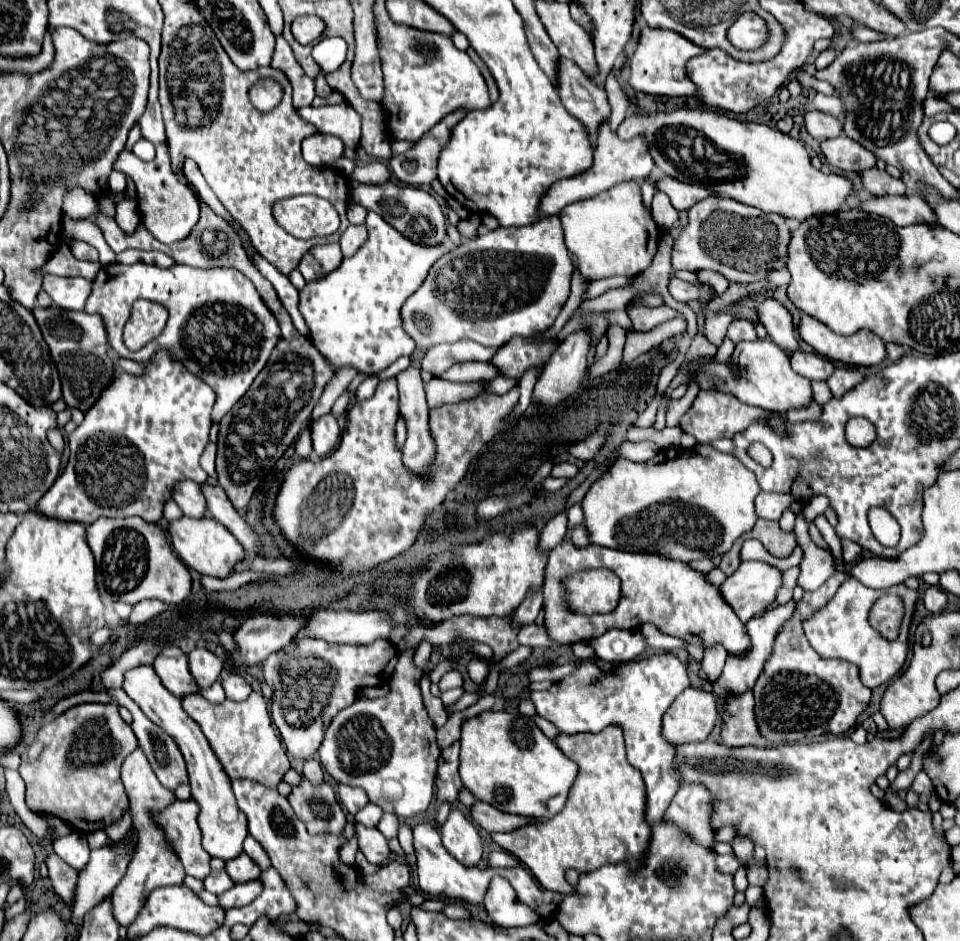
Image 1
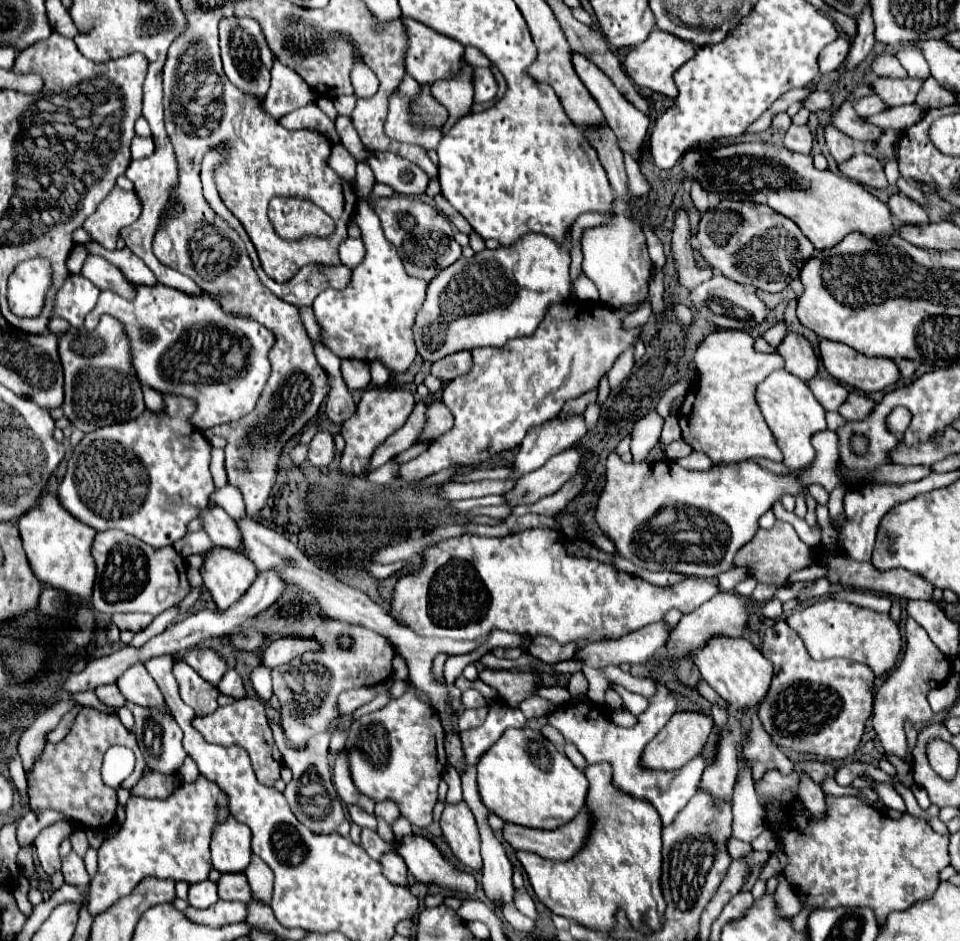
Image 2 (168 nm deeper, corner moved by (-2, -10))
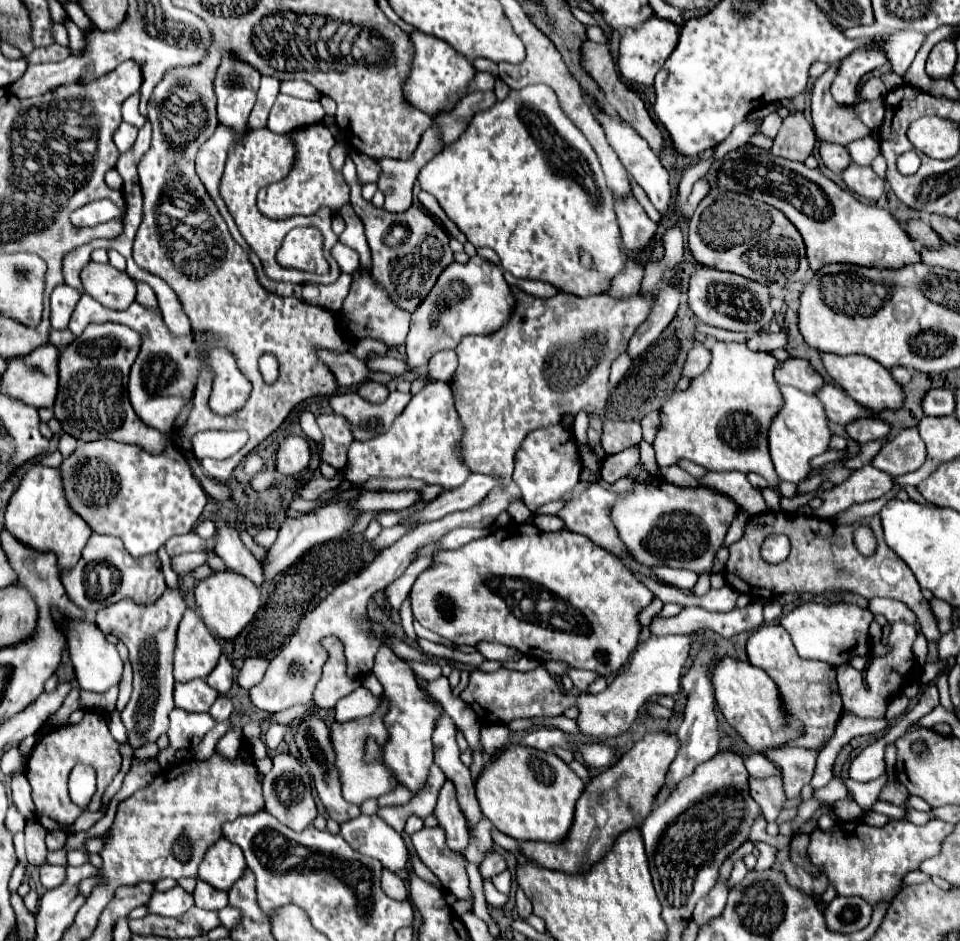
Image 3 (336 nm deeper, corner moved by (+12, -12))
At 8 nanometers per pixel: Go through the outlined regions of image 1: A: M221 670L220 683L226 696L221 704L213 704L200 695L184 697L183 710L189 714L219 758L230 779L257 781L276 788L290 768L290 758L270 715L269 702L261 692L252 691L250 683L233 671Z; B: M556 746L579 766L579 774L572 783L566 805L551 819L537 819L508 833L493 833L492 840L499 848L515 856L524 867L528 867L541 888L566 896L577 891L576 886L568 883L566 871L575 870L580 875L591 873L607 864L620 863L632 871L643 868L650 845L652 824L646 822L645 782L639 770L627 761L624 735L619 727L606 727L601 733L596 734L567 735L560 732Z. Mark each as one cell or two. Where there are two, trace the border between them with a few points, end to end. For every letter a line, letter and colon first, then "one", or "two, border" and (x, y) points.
A: two, border (252, 691), (243, 700), (226, 699)
B: one

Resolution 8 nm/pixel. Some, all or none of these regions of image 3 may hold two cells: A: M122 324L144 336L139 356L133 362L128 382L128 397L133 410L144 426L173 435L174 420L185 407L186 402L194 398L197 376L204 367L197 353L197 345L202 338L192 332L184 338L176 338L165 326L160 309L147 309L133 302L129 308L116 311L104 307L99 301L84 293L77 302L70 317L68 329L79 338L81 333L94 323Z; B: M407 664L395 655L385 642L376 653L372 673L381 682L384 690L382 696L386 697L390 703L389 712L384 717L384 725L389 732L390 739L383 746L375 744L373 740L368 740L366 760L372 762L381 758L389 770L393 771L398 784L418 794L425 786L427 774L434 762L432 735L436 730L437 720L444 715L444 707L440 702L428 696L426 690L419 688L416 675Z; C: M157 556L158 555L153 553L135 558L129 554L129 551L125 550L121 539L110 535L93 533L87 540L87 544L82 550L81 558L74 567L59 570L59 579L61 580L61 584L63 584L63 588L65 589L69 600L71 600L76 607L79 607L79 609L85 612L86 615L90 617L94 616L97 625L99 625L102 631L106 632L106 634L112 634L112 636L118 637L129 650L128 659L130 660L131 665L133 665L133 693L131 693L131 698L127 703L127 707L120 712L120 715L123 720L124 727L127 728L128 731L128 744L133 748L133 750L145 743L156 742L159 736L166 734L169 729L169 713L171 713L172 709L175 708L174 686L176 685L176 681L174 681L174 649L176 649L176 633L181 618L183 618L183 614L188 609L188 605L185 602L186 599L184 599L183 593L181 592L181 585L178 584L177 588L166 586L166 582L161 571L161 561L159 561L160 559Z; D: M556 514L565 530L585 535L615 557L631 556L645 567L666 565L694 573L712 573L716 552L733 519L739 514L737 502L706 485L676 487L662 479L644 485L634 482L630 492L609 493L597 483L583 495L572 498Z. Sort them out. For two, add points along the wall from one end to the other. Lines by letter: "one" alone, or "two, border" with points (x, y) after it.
A: one
B: one
C: two, border (166, 586), (153, 602), (138, 603), (130, 597), (124, 597), (103, 606), (93, 615)
D: two, border (617, 495), (611, 507), (610, 519), (630, 555)

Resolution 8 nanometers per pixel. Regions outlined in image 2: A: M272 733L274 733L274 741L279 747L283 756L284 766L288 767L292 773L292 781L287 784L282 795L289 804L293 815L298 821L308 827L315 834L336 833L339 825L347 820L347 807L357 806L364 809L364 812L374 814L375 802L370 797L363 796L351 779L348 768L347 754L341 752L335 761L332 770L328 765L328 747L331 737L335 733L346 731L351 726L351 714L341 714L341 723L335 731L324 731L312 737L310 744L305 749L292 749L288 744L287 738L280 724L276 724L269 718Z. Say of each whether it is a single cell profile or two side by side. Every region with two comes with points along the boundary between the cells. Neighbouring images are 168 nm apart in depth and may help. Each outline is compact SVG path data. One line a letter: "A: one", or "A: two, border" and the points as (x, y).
A: two, border (331, 770), (331, 779), (336, 793), (346, 807)

